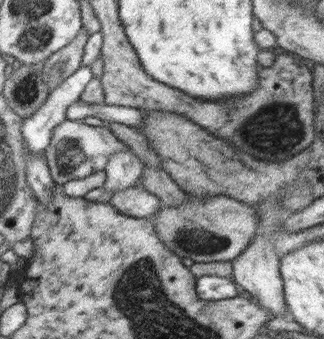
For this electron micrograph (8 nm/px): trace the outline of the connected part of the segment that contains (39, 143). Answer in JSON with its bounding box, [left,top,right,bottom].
[22,66,92,155]

